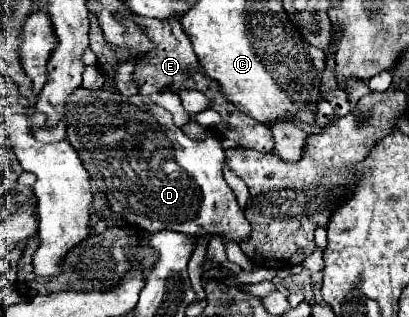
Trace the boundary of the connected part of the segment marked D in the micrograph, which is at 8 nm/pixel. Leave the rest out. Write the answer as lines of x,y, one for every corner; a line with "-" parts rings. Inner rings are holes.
82,86
70,96
64,124
68,130
68,142
78,150
92,182
106,194
110,208
134,228
146,232
174,230
186,236
224,236
238,244
250,236
252,226
244,218
234,192
222,178
224,148
220,146
220,138
212,136
210,130
206,140
192,140
174,126
172,114
156,106
148,96
122,96
108,88
84,90

